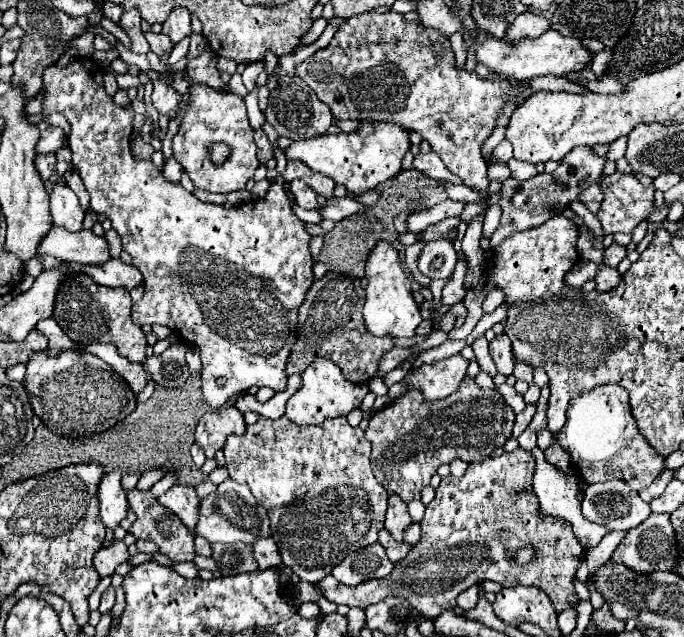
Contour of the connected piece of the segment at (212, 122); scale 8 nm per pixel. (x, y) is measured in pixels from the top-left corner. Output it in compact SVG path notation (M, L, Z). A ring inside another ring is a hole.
M208 85L190 87L190 109L180 123L176 137L172 139L172 149L176 161L190 175L194 185L204 191L230 193L230 191L244 189L246 181L254 177L254 171L258 167L254 129L248 123L244 99L230 91L216 91ZM212 143L230 145L234 149L234 157L228 157L222 165L216 165L208 149Z

